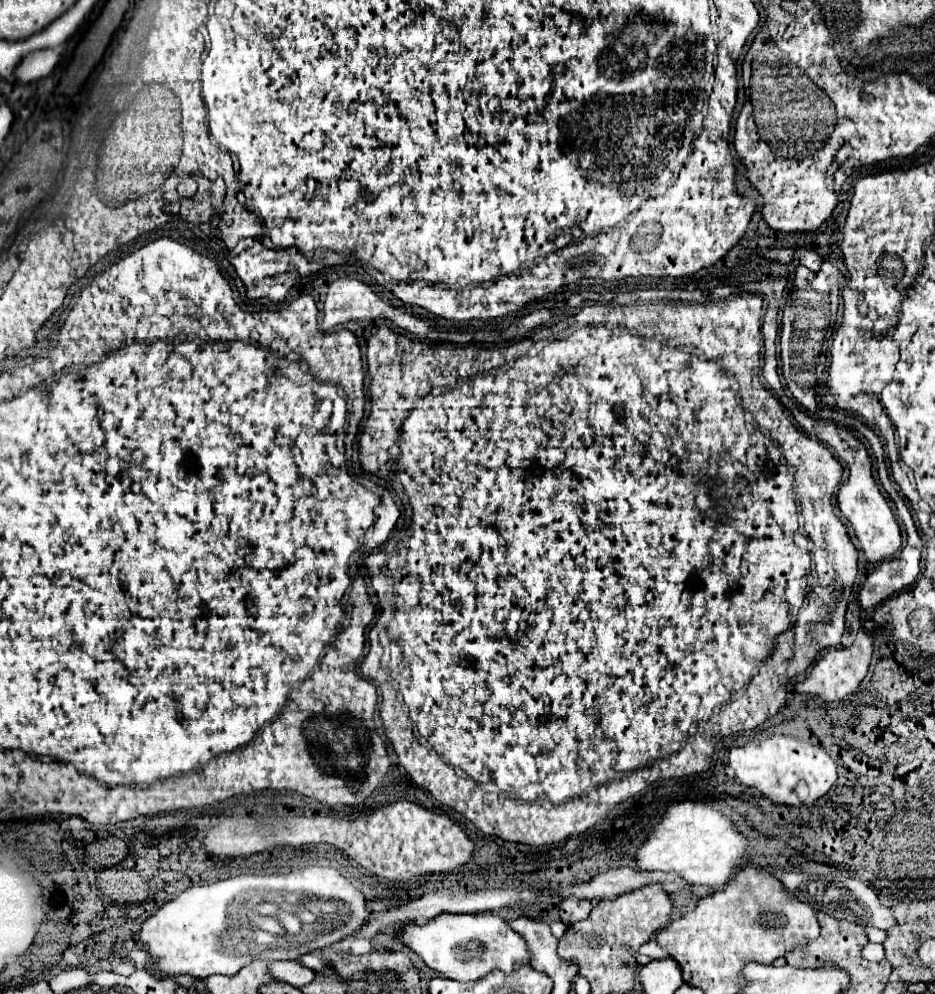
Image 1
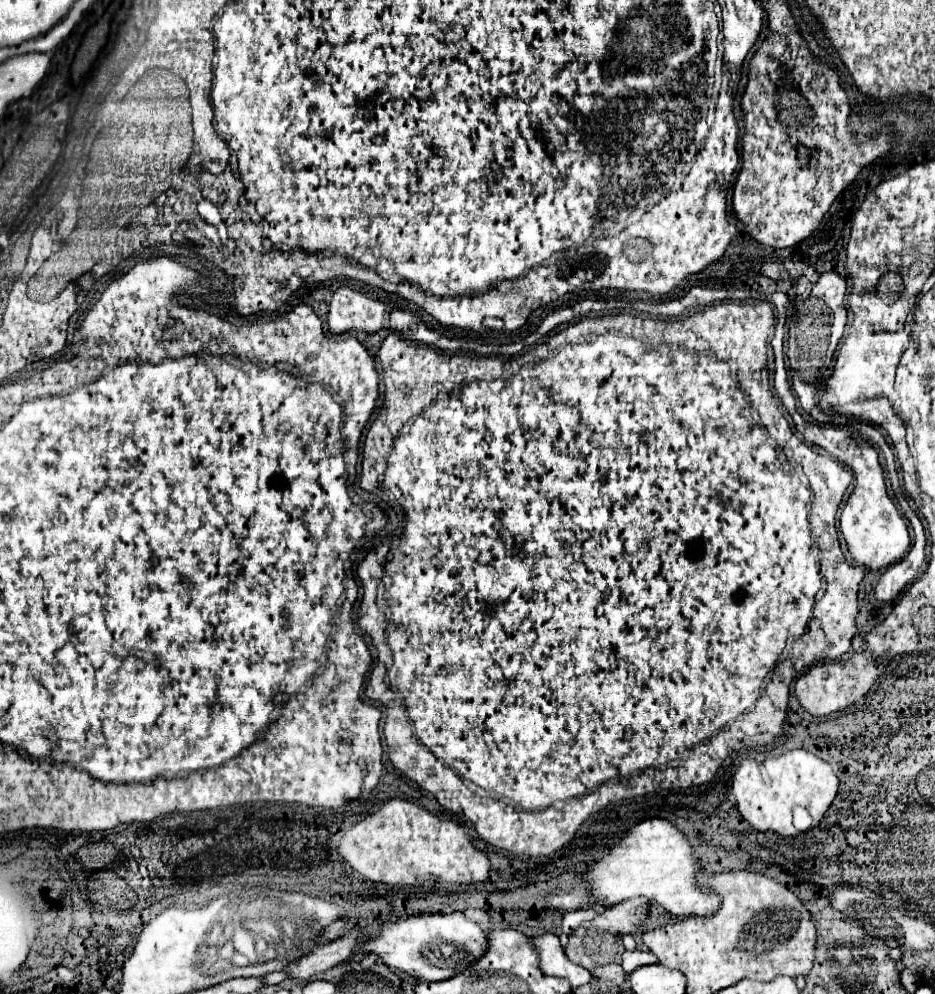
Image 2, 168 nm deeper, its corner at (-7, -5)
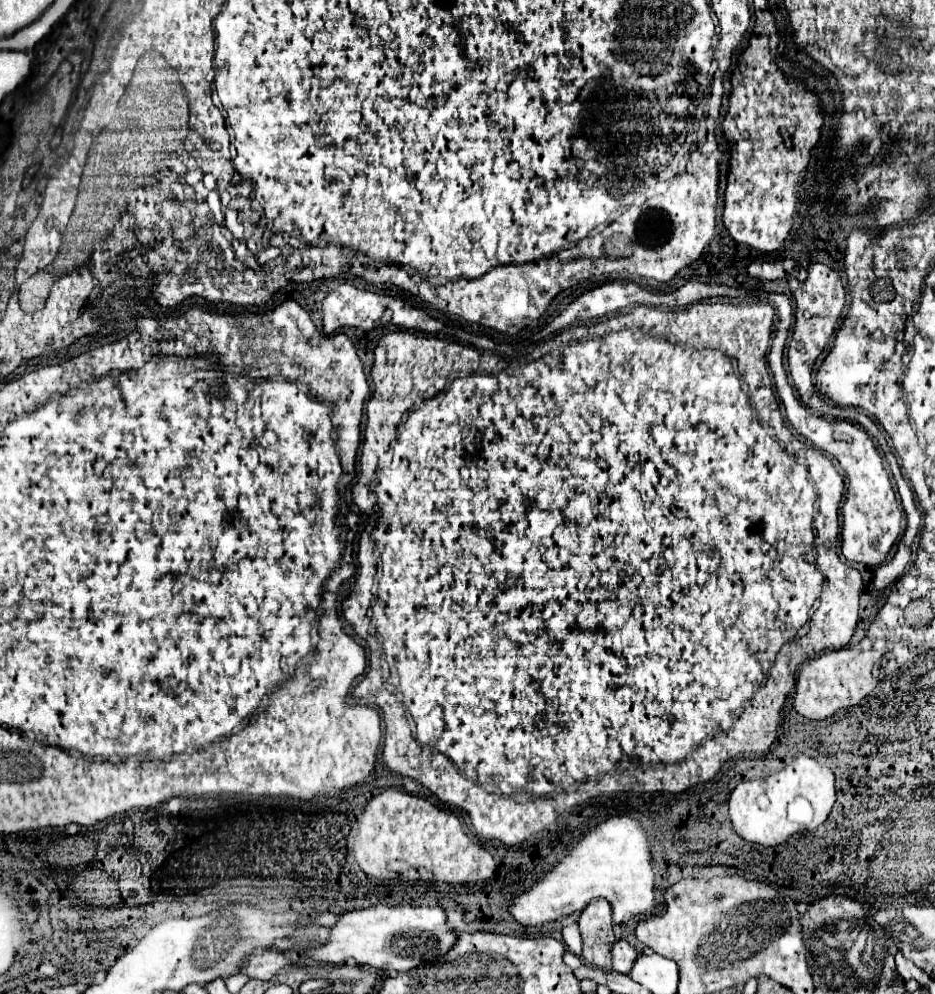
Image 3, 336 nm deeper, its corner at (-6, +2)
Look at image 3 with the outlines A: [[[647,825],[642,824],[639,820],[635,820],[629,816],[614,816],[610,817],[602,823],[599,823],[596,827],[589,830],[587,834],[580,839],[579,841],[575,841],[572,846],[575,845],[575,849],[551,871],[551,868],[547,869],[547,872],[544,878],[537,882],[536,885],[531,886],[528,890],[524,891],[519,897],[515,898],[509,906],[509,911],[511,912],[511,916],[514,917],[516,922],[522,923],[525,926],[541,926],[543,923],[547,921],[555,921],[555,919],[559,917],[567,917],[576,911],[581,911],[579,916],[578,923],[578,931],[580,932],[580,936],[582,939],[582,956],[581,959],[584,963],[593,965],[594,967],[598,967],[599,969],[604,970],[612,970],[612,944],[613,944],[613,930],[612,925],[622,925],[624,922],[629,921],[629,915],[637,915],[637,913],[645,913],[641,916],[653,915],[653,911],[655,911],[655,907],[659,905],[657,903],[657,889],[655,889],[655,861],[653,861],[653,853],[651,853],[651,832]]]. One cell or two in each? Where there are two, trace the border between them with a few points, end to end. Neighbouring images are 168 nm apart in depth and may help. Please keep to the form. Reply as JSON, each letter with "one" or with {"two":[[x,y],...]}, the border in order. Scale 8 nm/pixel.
{"A":{"two":[[582,911],[592,900],[602,897],[610,903],[612,908],[612,924]]}}

